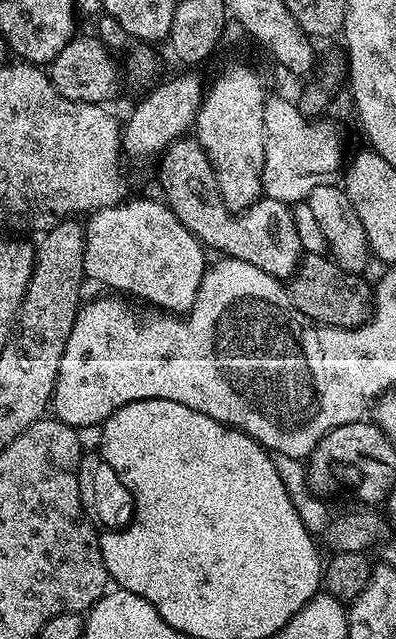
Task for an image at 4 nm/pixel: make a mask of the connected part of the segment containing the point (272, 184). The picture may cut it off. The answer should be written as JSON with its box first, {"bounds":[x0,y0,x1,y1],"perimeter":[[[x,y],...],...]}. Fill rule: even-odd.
{"bounds":[261,95,342,206],"perimeter":[[[270,95],[263,110],[263,130],[261,187],[265,196],[290,206],[300,204],[308,201],[317,184],[336,181],[342,175],[341,140],[336,126],[328,124],[325,118],[305,116],[294,101],[292,104],[281,96]]]}

